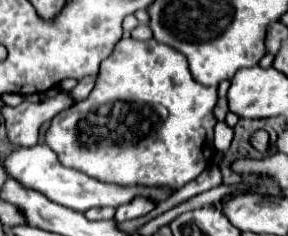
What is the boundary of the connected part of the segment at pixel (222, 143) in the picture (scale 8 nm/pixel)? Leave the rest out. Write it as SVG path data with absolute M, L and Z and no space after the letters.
M218 122L216 128L214 128L214 132L216 132L216 136L214 136L216 150L226 152L230 148L230 142L232 142L232 128L228 128L226 122Z

